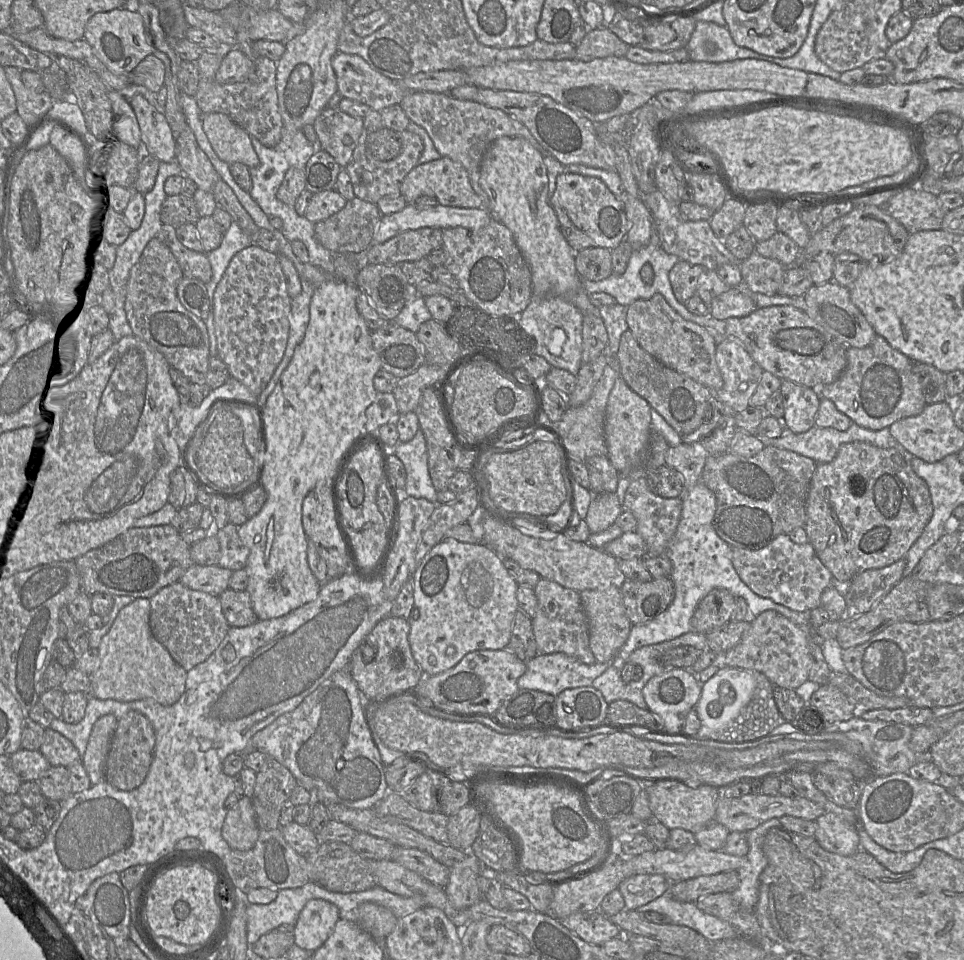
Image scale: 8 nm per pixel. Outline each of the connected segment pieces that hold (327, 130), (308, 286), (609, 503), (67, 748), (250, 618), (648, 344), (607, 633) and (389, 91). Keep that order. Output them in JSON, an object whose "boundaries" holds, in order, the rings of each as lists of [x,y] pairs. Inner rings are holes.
{"boundaries":[[[[326,107],[315,119],[313,127],[321,145],[320,149],[328,152],[345,169],[363,133],[364,119],[350,116],[339,107]]],[[[301,279],[302,290],[291,299],[290,330],[284,355],[265,389],[258,397],[258,405],[263,412],[265,403],[279,381],[283,371],[289,365],[296,346],[301,343],[310,320],[310,302],[315,291],[312,283]]],[[[616,493],[594,494],[584,519],[590,534],[606,530],[616,522],[622,511],[623,507]]],[[[50,728],[45,730],[43,743],[39,751],[51,766],[69,767],[81,761],[77,748],[69,739]]],[[[228,588],[219,595],[219,600],[230,627],[245,627],[258,621],[246,590],[235,591]]],[[[660,293],[650,299],[639,299],[627,307],[628,329],[639,345],[663,365],[682,373],[704,385],[714,393],[723,386],[723,378],[717,366],[717,343],[702,326],[682,318]]],[[[619,582],[607,588],[584,590],[580,593],[581,603],[588,620],[589,646],[596,662],[611,663],[627,641],[632,624],[626,614]]],[[[338,51],[332,59],[332,67],[337,78],[338,92],[343,98],[366,104],[371,109],[379,112],[388,106],[400,104],[408,92],[399,86],[397,81],[387,78],[374,70],[358,55]]]]}

